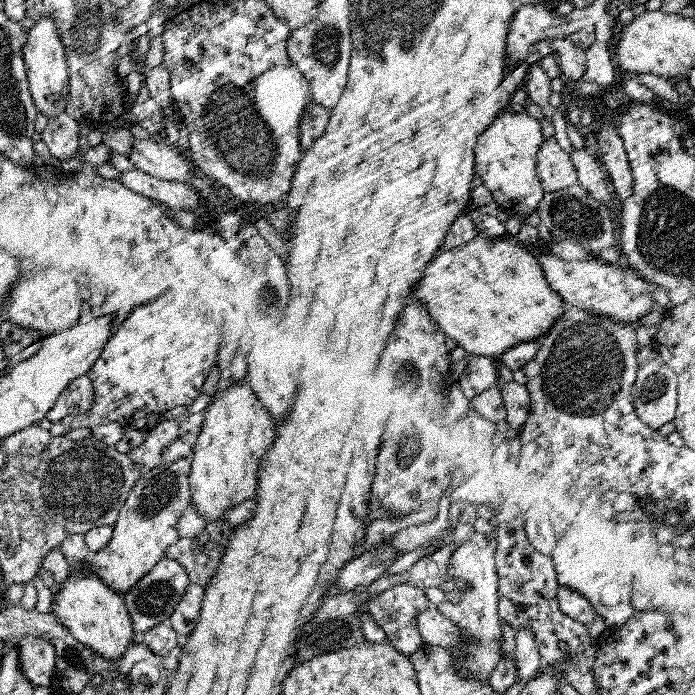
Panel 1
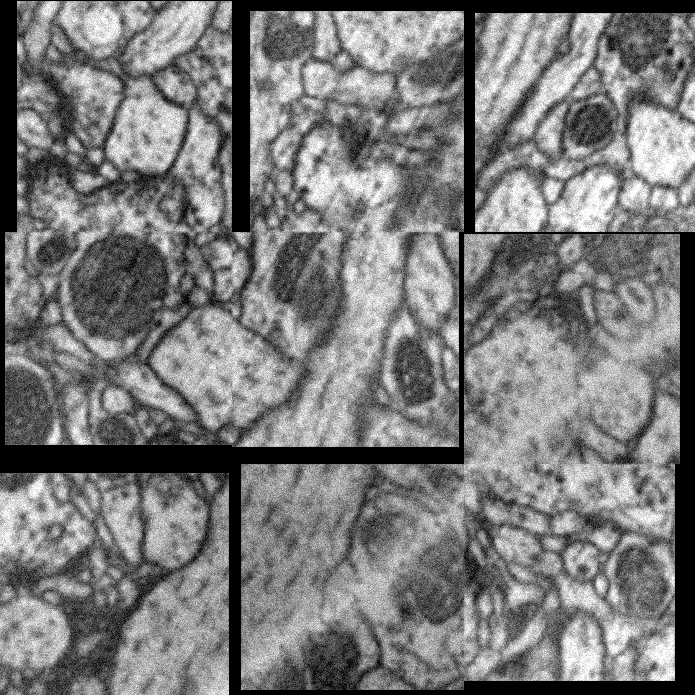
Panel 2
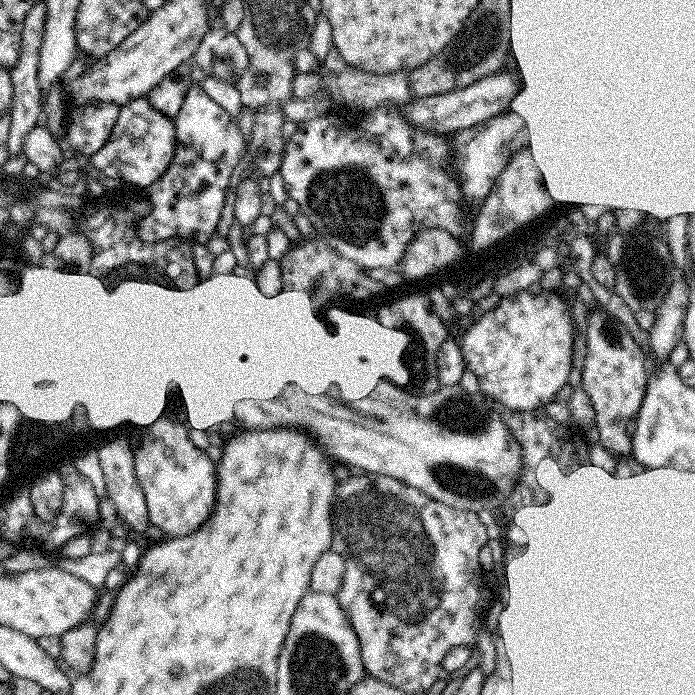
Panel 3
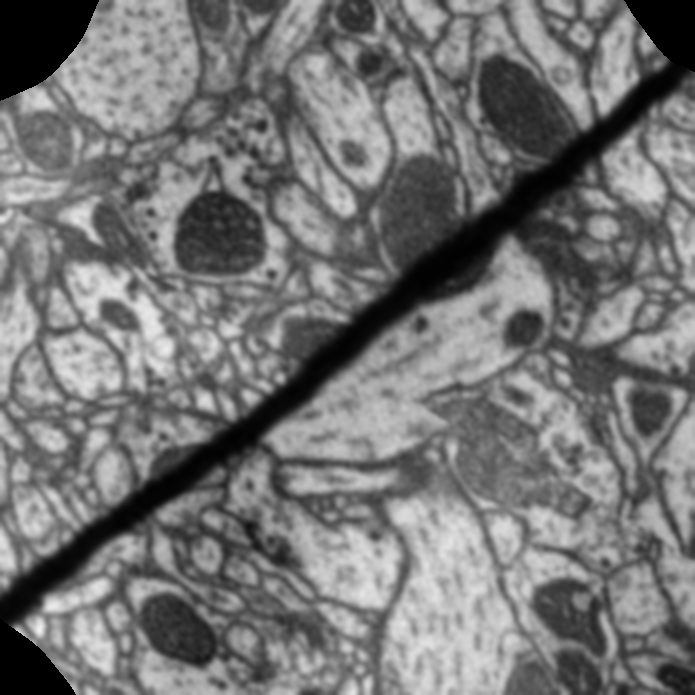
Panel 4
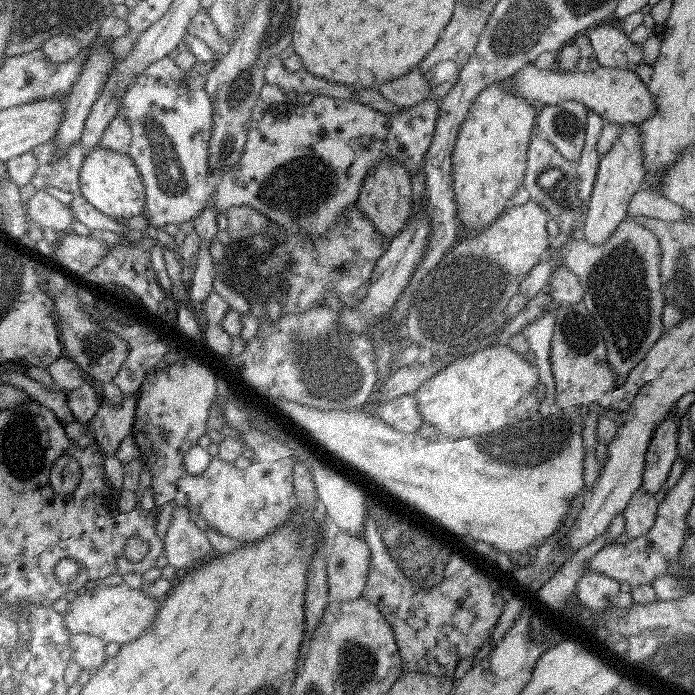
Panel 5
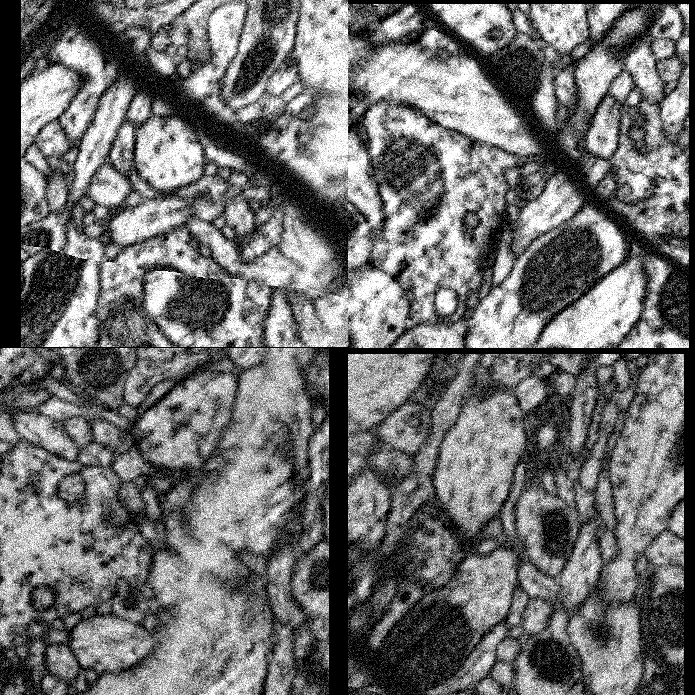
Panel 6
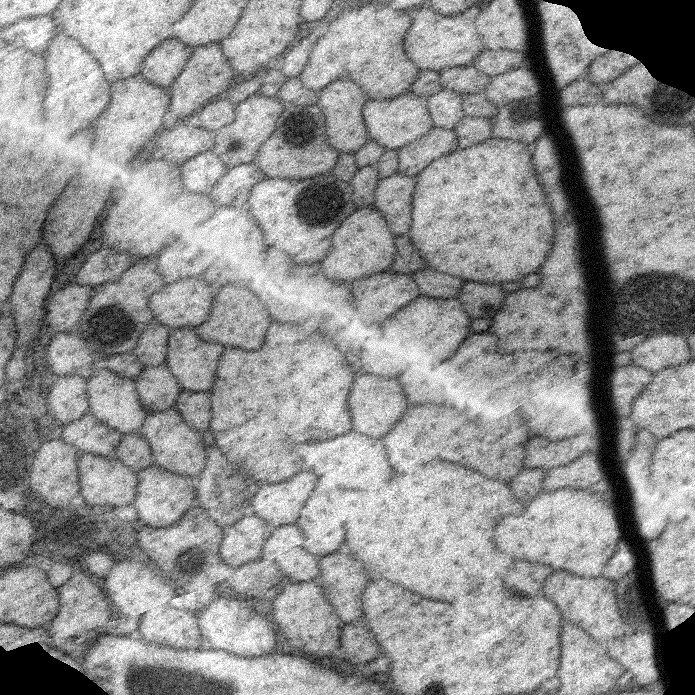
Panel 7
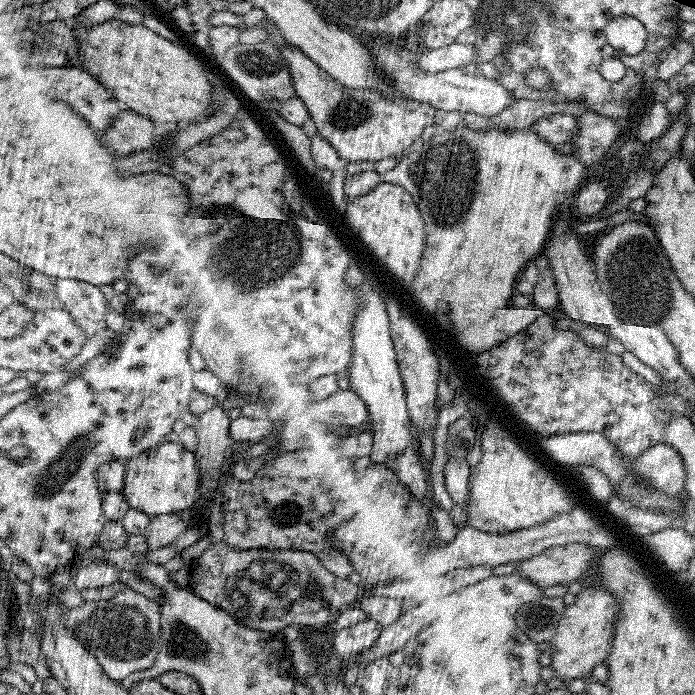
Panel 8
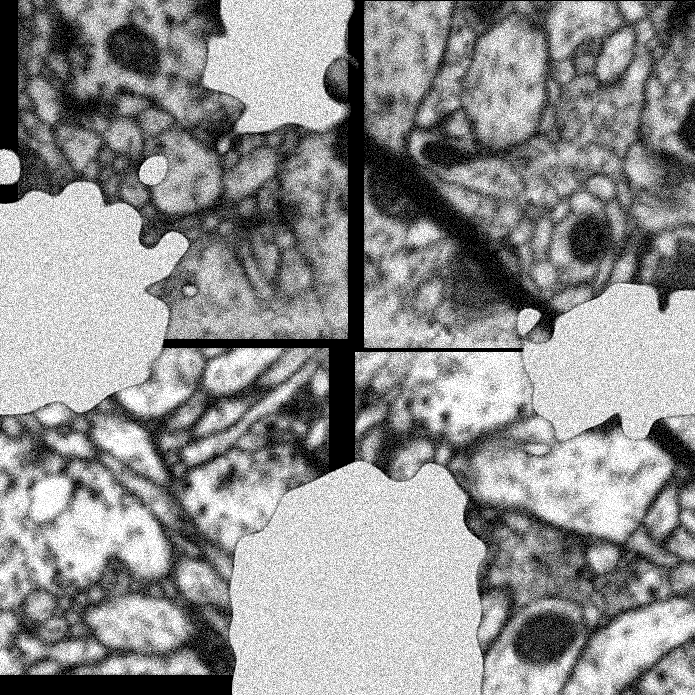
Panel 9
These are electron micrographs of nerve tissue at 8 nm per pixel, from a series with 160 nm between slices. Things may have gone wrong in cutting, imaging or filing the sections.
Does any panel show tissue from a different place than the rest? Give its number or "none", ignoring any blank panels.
7

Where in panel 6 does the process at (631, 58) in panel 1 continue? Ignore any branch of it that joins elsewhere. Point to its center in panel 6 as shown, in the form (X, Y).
(105, 644)

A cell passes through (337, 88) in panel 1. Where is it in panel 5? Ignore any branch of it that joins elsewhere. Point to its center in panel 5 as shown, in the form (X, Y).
(351, 660)

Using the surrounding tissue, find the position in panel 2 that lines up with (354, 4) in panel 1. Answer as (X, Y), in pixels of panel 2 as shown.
(308, 679)

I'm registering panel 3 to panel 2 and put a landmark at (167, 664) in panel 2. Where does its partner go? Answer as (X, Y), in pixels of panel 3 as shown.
(168, 633)

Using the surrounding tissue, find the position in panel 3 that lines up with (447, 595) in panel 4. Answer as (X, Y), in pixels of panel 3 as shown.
(239, 574)

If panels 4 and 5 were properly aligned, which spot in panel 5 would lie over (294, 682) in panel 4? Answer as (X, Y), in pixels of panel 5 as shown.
(99, 537)

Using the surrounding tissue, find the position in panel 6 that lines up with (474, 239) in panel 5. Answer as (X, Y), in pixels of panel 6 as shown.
(451, 580)

